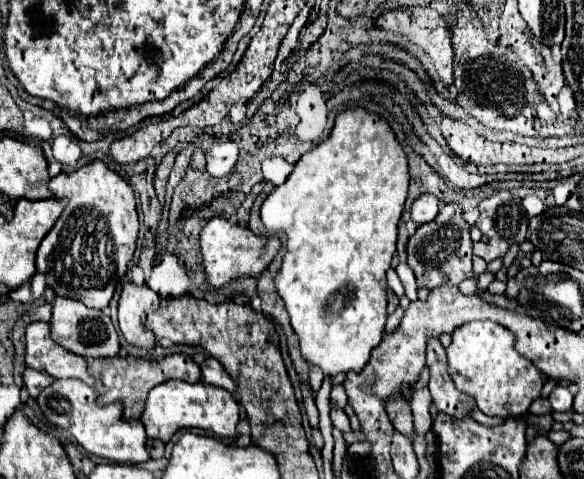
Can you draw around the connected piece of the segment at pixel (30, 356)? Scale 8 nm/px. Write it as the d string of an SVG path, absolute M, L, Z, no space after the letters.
M31 323L27 327L25 339L27 367L49 373L55 379L81 379L97 389L95 379L87 371L87 361L75 353L67 353L67 349L61 349L61 345L57 345L49 335L49 323Z

